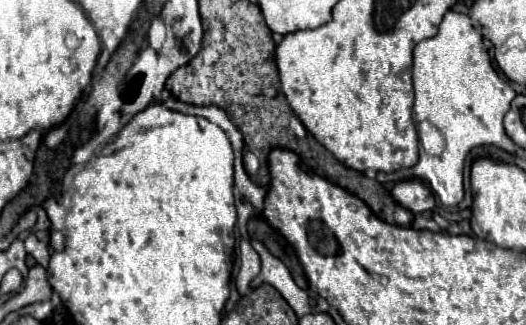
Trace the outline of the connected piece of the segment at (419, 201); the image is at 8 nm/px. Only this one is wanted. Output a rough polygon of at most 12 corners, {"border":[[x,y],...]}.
{"border":[[403,181],[393,197],[413,213],[431,211],[435,197],[421,181]]}

